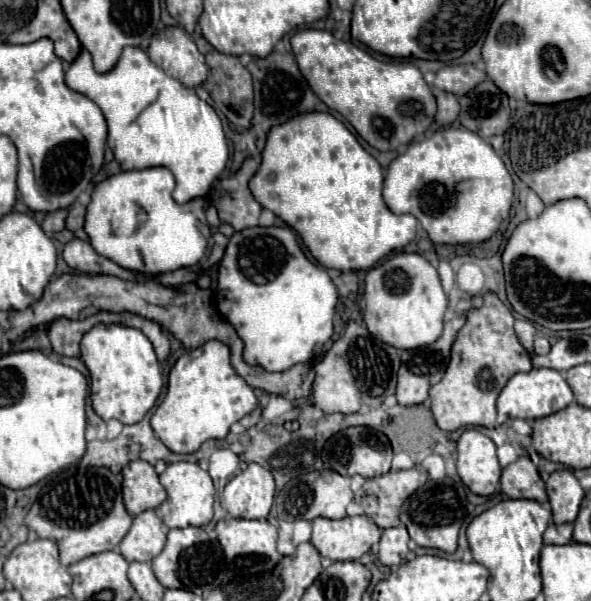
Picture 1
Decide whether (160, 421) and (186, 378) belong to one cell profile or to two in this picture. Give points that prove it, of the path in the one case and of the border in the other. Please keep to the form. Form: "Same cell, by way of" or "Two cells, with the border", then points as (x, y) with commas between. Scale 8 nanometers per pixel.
Same cell, by way of (169, 408)

